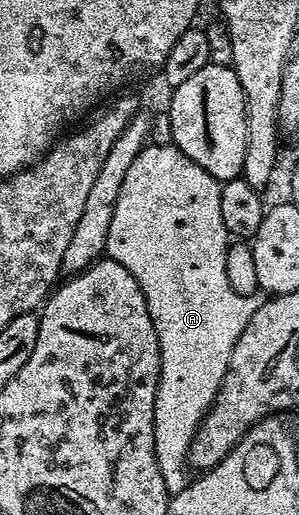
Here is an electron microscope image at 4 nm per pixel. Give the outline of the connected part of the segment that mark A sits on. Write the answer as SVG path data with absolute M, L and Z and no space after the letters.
M149 143L138 155L138 159L134 159L134 163L130 163L130 171L126 171L126 179L122 179L122 191L118 191L118 203L114 203L114 219L110 219L107 256L113 261L122 263L122 267L126 267L126 271L130 271L130 275L134 275L138 287L142 287L142 295L146 299L146 307L150 311L154 331L158 335L160 382L154 399L154 451L158 459L158 471L162 471L162 479L166 483L169 494L180 493L190 484L189 470L186 468L188 448L192 446L192 440L196 434L196 428L200 426L200 421L216 402L220 384L226 375L226 367L230 363L230 351L234 351L234 343L238 343L238 335L242 335L242 331L246 331L246 323L250 323L258 304L255 296L238 295L238 291L234 291L234 287L230 287L230 279L226 279L226 251L230 244L230 235L226 231L226 223L222 223L220 186L221 182L216 181L214 175L202 171L202 167L198 167L198 163L194 163L194 159L190 159L175 145Z

